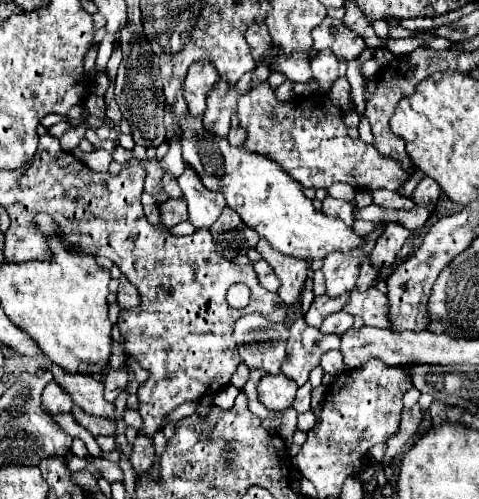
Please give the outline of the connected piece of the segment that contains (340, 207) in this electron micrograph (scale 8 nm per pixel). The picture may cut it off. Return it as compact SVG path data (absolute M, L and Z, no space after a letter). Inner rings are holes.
M327 195L323 201L323 213L339 217L341 221L345 221L345 225L353 225L353 205L347 201L333 199L331 195Z

